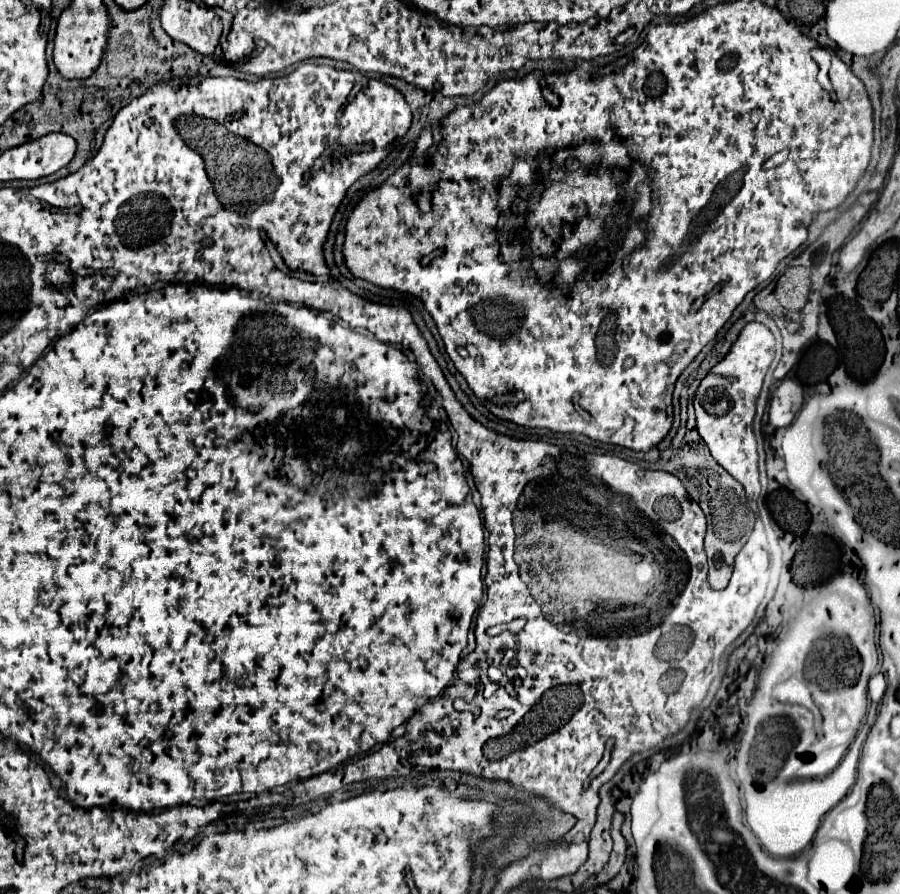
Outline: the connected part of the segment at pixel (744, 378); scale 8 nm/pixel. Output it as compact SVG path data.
M748 323L738 335L730 353L702 379L694 397L700 437L708 445L714 459L722 461L722 467L732 477L742 479L746 495L752 495L752 499L756 499L758 491L758 452L752 419L756 415L758 395L772 359L774 335L762 323Z

